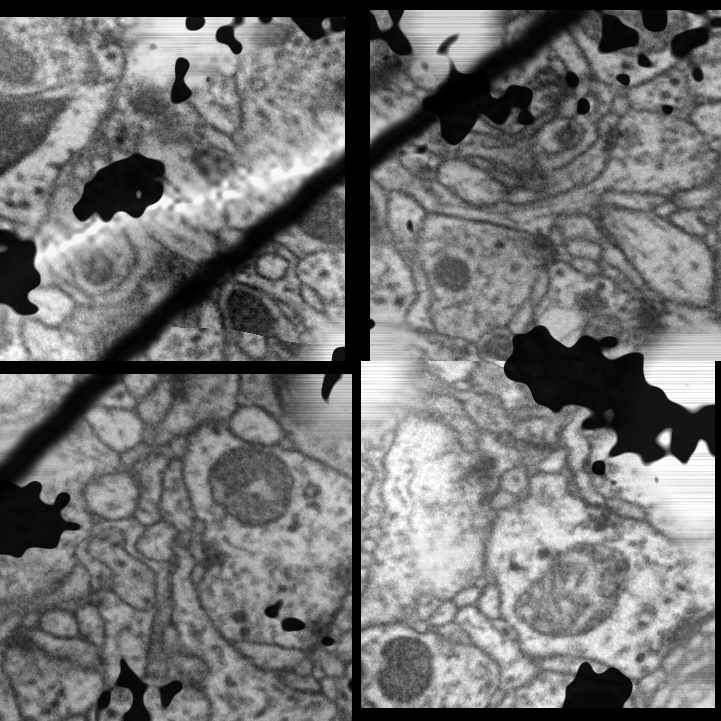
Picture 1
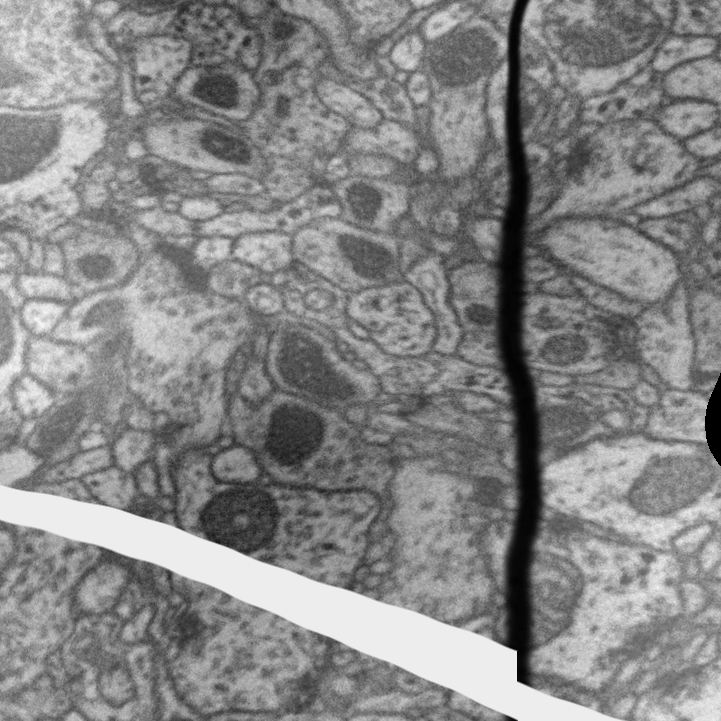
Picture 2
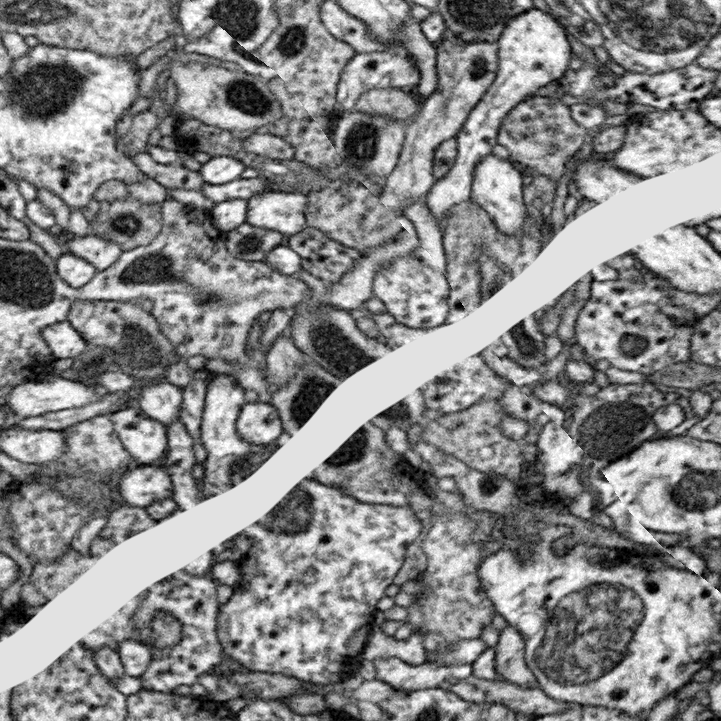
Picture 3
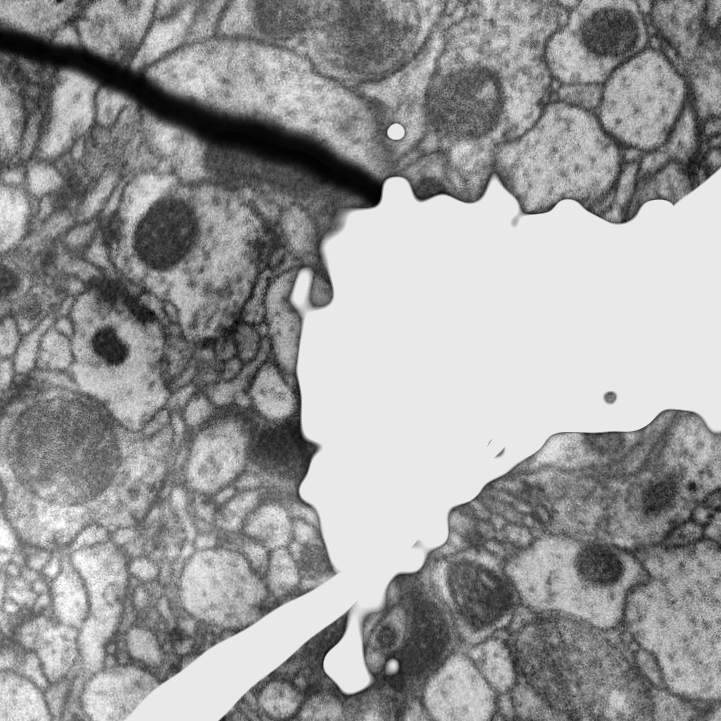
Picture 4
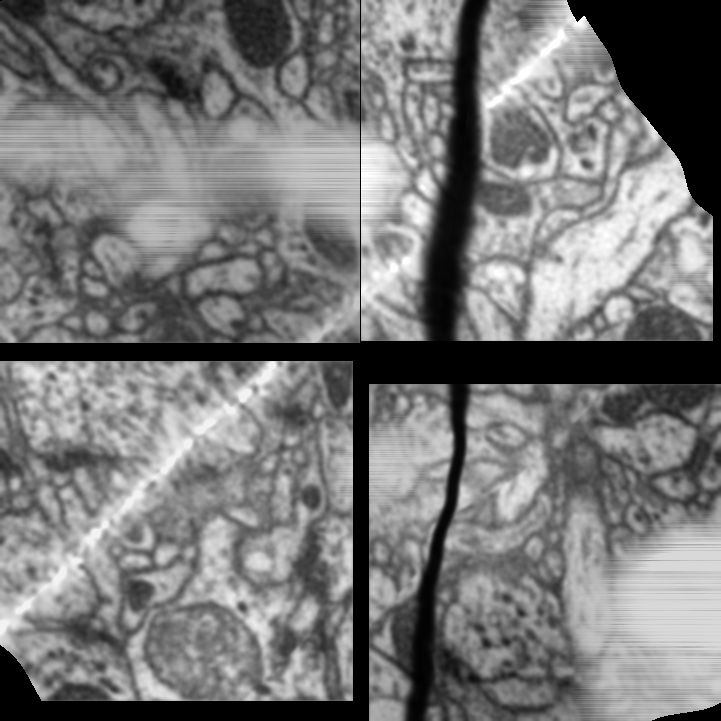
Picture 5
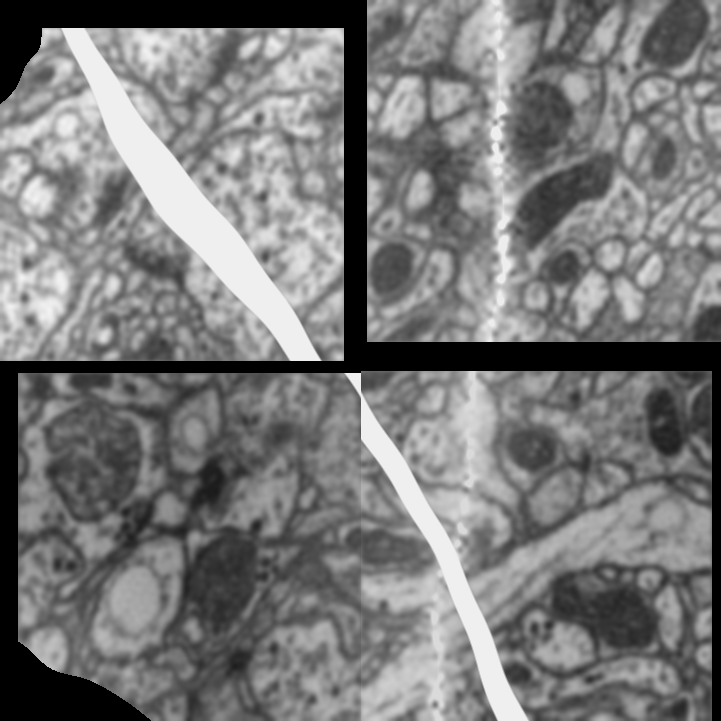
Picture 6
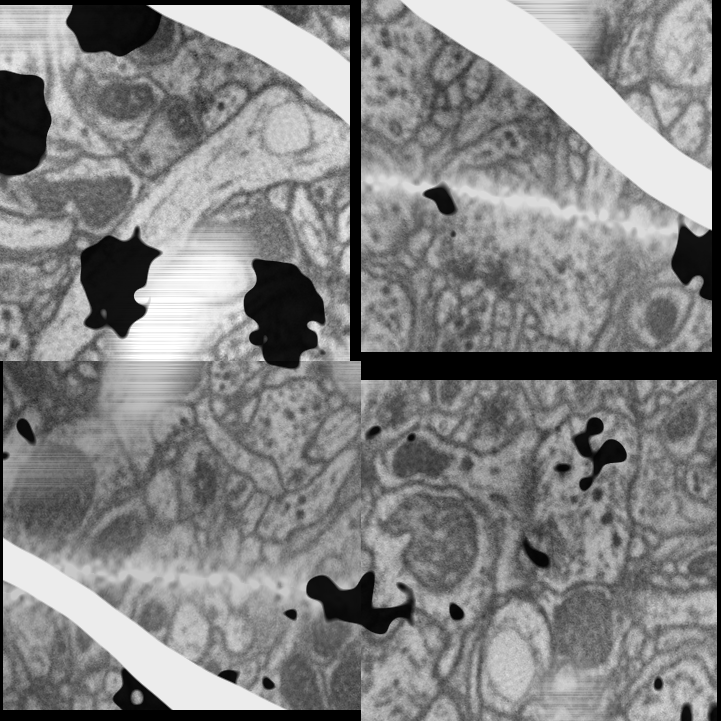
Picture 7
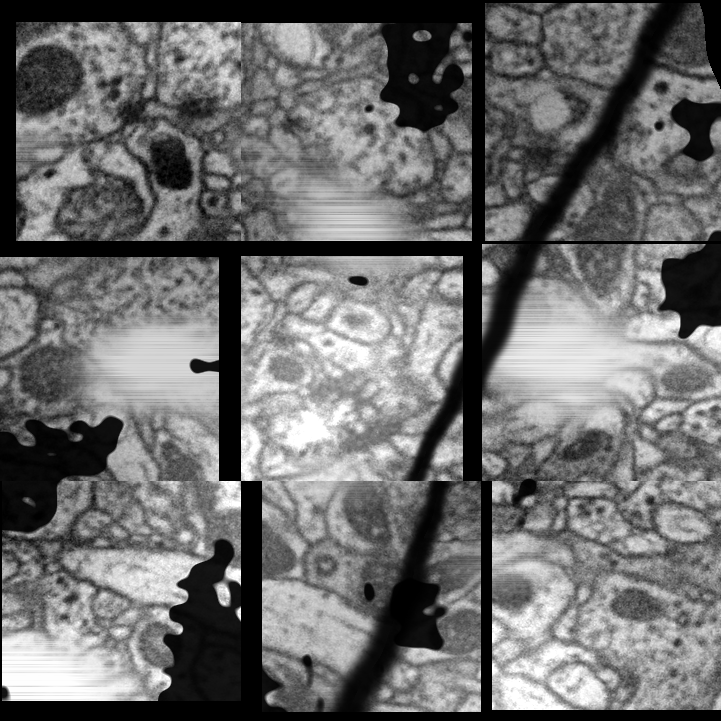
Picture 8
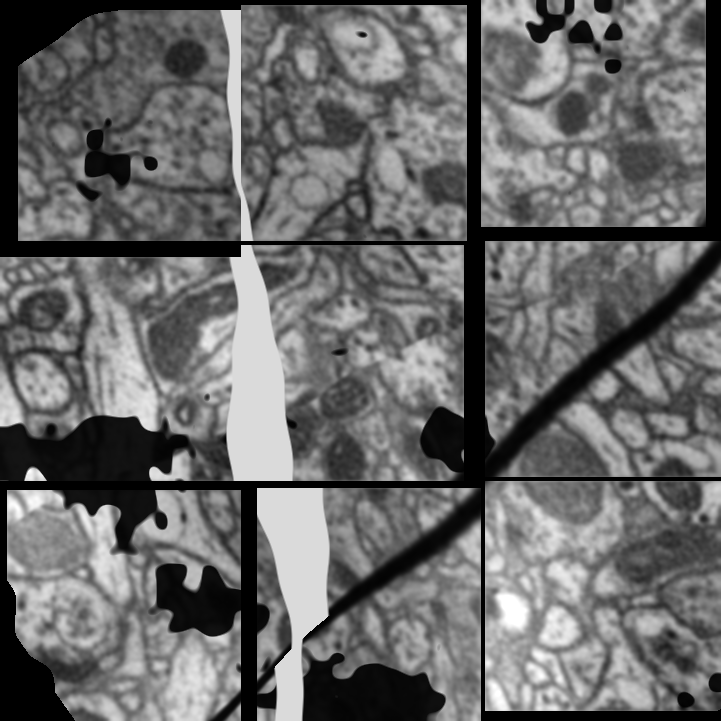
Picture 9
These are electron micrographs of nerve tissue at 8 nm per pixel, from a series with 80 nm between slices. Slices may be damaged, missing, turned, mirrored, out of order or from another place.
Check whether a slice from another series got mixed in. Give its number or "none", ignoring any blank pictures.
4

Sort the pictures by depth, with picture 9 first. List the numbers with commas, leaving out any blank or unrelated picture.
9, 8, 7, 6, 5, 3, 2, 1

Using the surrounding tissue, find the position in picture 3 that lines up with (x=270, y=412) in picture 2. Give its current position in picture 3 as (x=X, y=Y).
(x=294, y=374)

